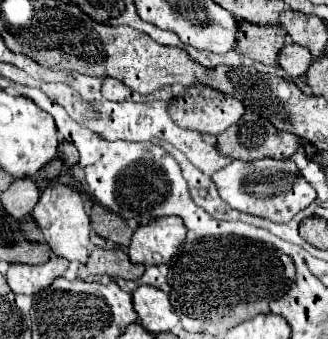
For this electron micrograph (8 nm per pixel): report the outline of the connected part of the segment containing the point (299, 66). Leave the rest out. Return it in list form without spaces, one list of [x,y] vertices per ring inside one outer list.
[[[287,44],[281,54],[279,54],[279,64],[281,68],[295,80],[299,76],[305,76],[305,72],[309,70],[311,66],[311,52],[303,46],[297,46],[297,44]]]

